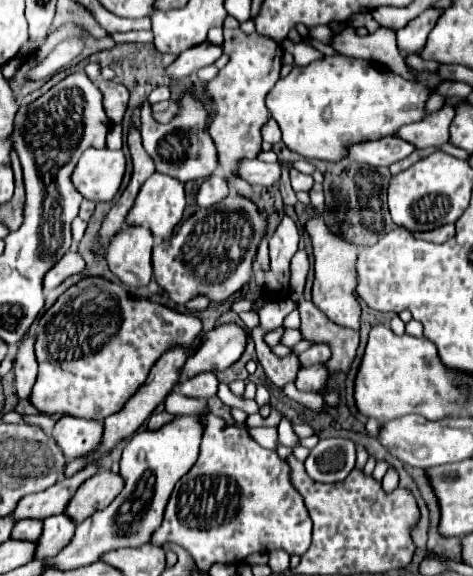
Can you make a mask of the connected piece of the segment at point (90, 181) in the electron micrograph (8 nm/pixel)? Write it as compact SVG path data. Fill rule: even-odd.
M88 148L76 164L72 182L76 190L94 202L108 202L116 196L126 168L122 150Z

